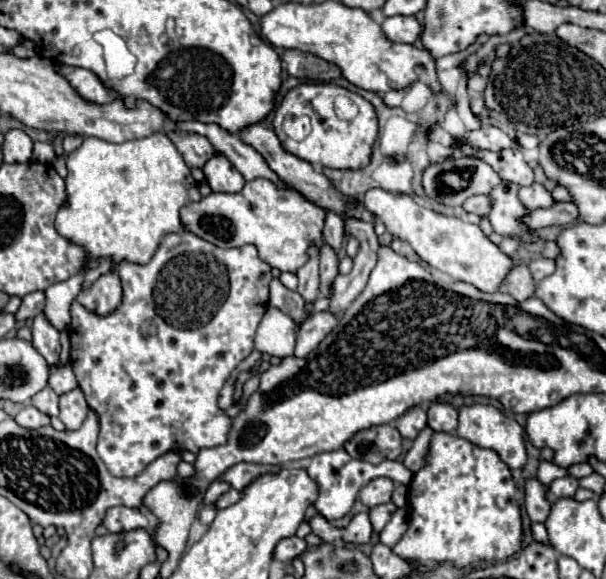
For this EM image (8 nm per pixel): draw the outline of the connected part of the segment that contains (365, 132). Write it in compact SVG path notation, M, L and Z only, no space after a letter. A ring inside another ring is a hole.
M300 84L294 90L290 90L280 108L276 110L274 116L274 132L282 142L282 148L310 164L320 164L324 168L336 168L336 170L360 170L364 166L370 164L372 160L372 146L374 140L378 138L378 120L376 120L376 112L374 106L364 100L362 96L334 86L334 84ZM336 96L348 96L356 106L358 106L358 114L352 120L338 120L334 114L334 98ZM298 98L298 100L296 100ZM306 114L312 120L312 132L308 134L308 138L304 138L302 142L290 140L284 132L282 132L282 122L286 116L302 116Z

